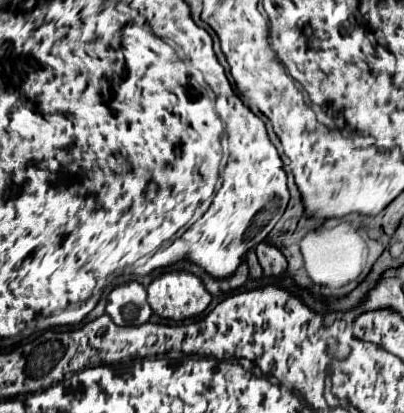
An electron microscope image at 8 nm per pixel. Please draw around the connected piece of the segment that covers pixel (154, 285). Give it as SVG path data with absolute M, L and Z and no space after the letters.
M189 270L159 274L147 286L147 294L153 312L177 322L201 314L211 302L211 294L205 290L203 280Z

